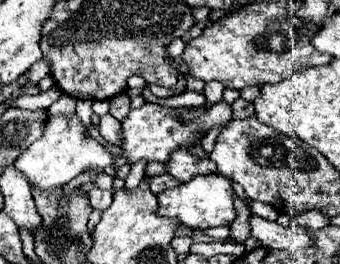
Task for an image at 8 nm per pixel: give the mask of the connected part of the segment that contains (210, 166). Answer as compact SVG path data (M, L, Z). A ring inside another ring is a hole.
M175 150L171 154L171 160L167 162L167 172L175 176L179 182L189 182L193 176L199 174L215 174L217 164L211 162L207 156L203 156L201 160L187 150Z

